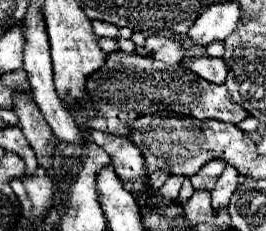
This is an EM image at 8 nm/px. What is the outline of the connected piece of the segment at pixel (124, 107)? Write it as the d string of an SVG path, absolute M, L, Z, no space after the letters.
M123 50L107 56L105 66L89 78L87 92L99 114L89 122L89 128L101 130L105 134L115 134L115 136L129 136L131 122L135 118L141 118L147 112L153 114L159 110L171 110L199 120L215 118L229 124L239 124L247 116L247 112L232 100L223 84L221 86L209 84L207 80L201 80L183 64L171 66L151 56L127 54Z

